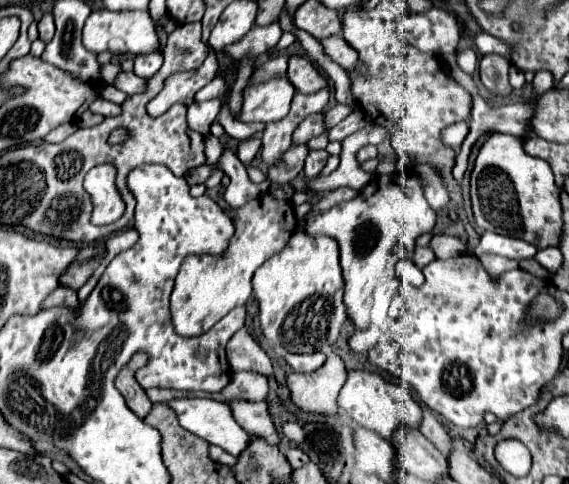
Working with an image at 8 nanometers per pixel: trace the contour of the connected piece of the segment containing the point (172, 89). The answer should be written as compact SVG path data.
M211 46L209 49L203 65L197 70L178 72L166 79L164 88L148 106L152 116L160 116L166 108L176 102L190 106L194 102L195 94L215 78L219 68L217 53Z

